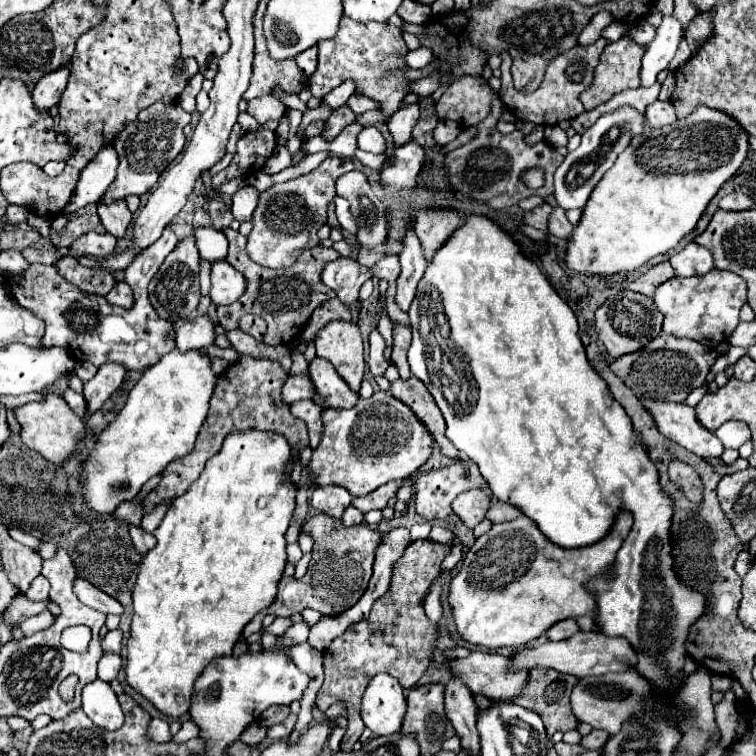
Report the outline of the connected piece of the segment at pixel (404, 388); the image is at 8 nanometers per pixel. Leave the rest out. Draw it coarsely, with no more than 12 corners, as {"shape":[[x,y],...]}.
{"shape":[[398,379],[390,393],[430,429],[440,451],[462,455],[446,439],[446,423],[420,379]]}

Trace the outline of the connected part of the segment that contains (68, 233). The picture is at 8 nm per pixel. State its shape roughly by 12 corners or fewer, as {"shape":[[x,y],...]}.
{"shape":[[98,205],[70,213],[62,233],[52,233],[52,243],[66,251],[90,231],[104,233]]}

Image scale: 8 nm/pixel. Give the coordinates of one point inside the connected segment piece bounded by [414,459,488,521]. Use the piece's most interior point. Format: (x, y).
(435, 490)

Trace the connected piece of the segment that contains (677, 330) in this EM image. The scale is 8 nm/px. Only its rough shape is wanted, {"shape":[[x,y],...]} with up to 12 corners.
{"shape":[[712,269],[654,293],[664,333],[720,343],[738,327],[746,281]]}

